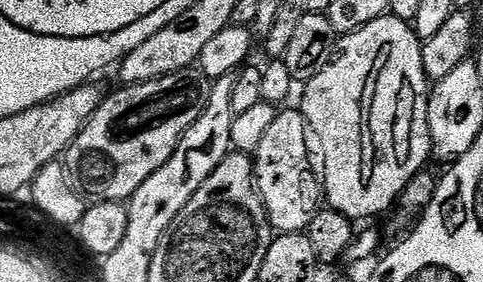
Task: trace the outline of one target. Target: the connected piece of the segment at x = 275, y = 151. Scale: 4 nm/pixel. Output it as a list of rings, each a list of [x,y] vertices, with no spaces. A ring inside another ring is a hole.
[[[279,110],[276,121],[272,121],[264,141],[253,152],[254,178],[262,204],[270,218],[270,226],[283,235],[302,233],[310,226],[314,217],[320,214],[318,202],[324,199],[324,187],[319,172],[310,164],[310,147],[306,144],[308,128],[301,110]]]

